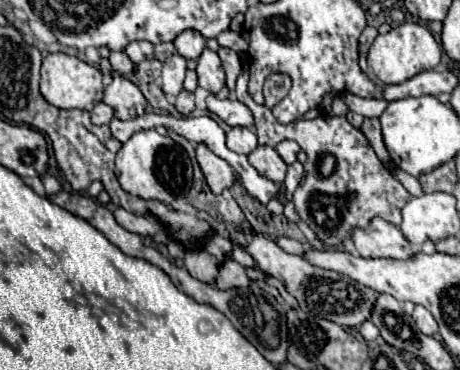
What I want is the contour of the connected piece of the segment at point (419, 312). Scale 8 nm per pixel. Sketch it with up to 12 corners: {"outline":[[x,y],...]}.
{"outline":[[416,305],[412,317],[424,335],[434,335],[438,325],[432,313]]}

